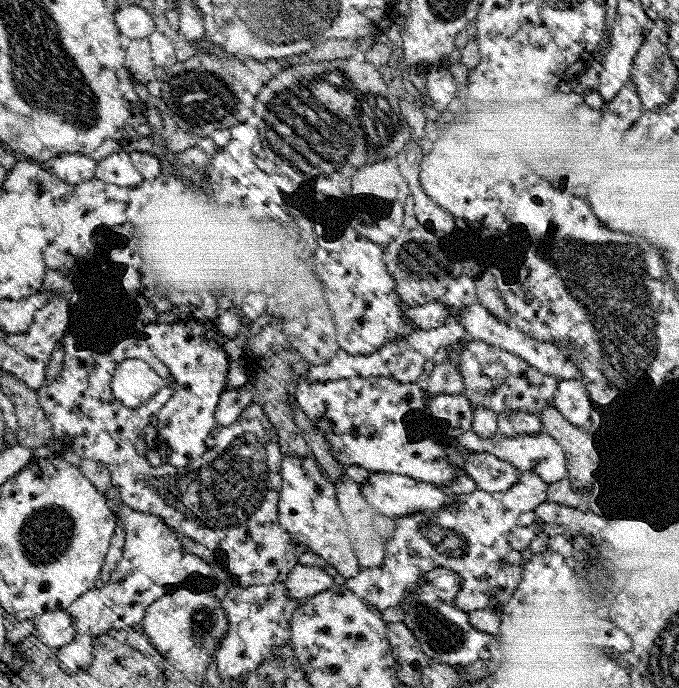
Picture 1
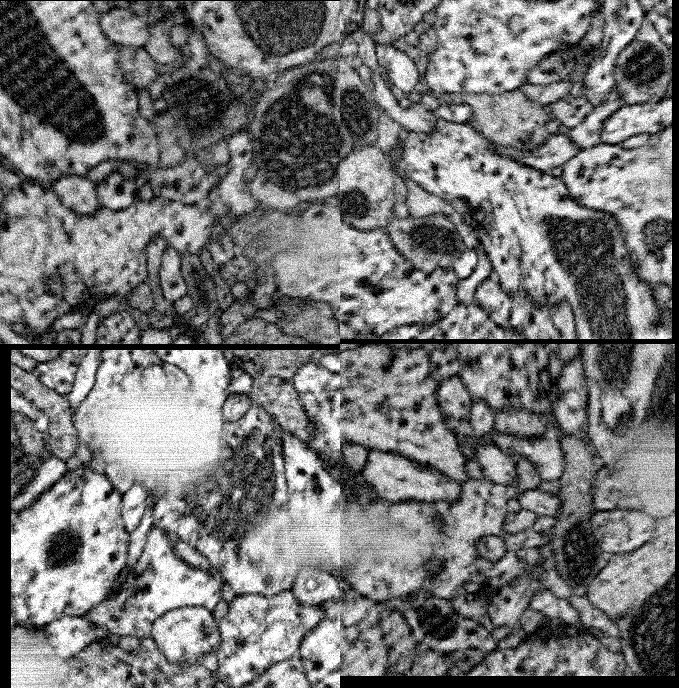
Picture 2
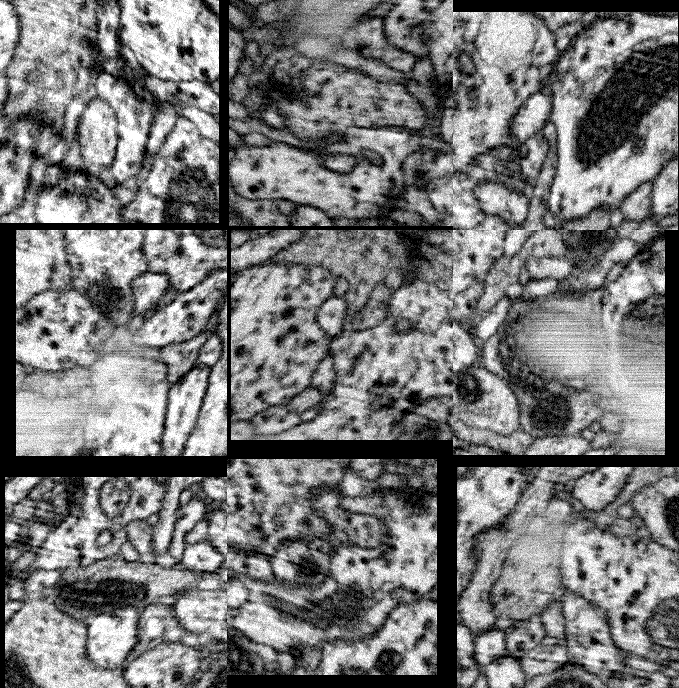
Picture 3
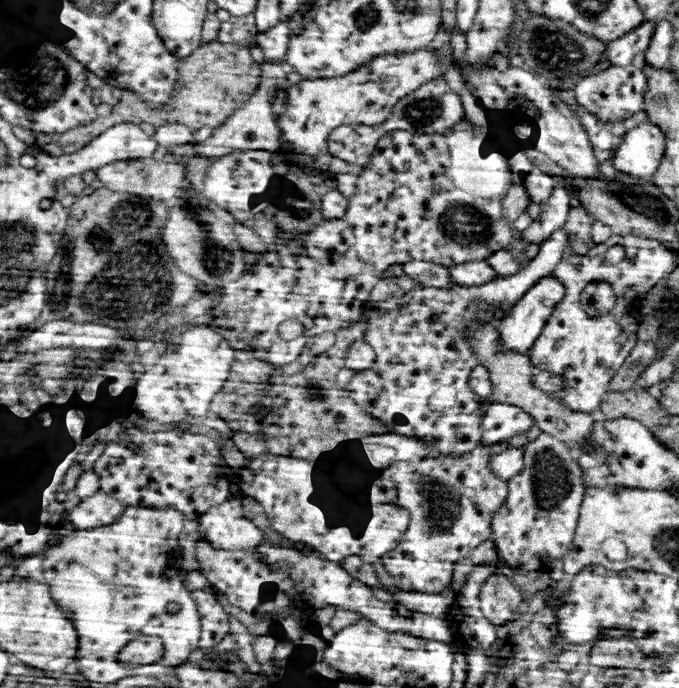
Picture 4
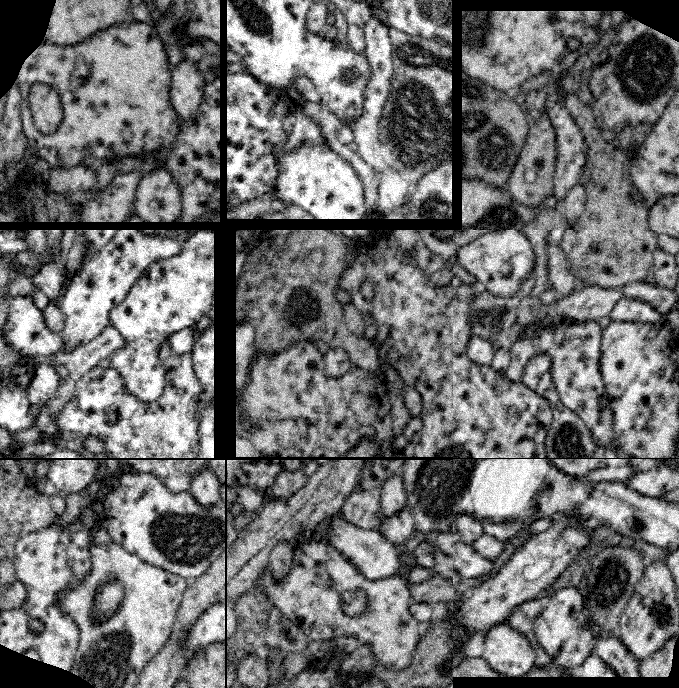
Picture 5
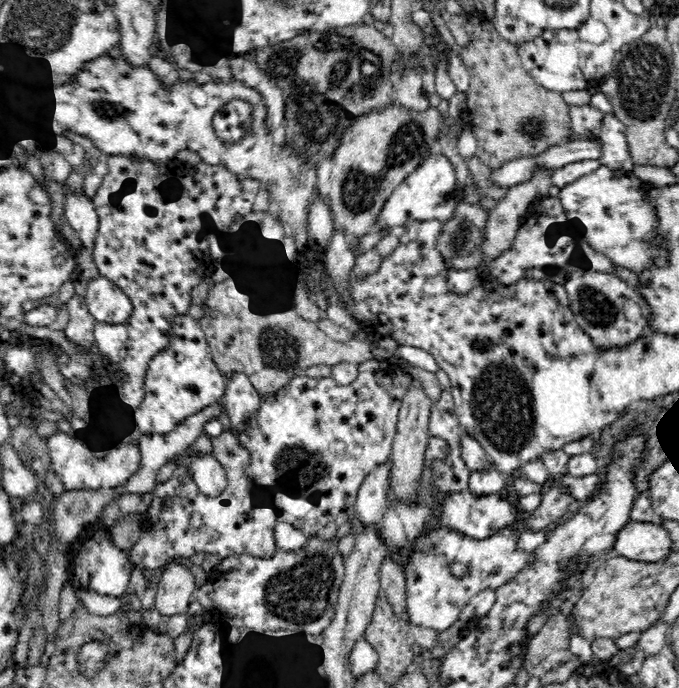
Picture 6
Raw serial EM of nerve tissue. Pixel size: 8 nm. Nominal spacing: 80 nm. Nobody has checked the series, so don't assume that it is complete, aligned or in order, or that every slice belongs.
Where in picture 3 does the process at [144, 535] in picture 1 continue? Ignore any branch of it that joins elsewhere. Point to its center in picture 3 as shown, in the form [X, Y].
[133, 106]

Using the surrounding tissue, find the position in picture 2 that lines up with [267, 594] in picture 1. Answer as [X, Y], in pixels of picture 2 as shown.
[272, 615]

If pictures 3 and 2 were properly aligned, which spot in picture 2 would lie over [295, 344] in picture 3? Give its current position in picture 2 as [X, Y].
[365, 366]

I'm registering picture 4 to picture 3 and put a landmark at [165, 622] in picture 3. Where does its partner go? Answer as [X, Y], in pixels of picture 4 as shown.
[592, 144]

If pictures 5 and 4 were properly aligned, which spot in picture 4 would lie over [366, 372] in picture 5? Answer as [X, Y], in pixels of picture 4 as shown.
[369, 324]

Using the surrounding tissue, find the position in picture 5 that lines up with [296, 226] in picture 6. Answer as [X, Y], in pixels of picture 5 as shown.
[371, 203]

